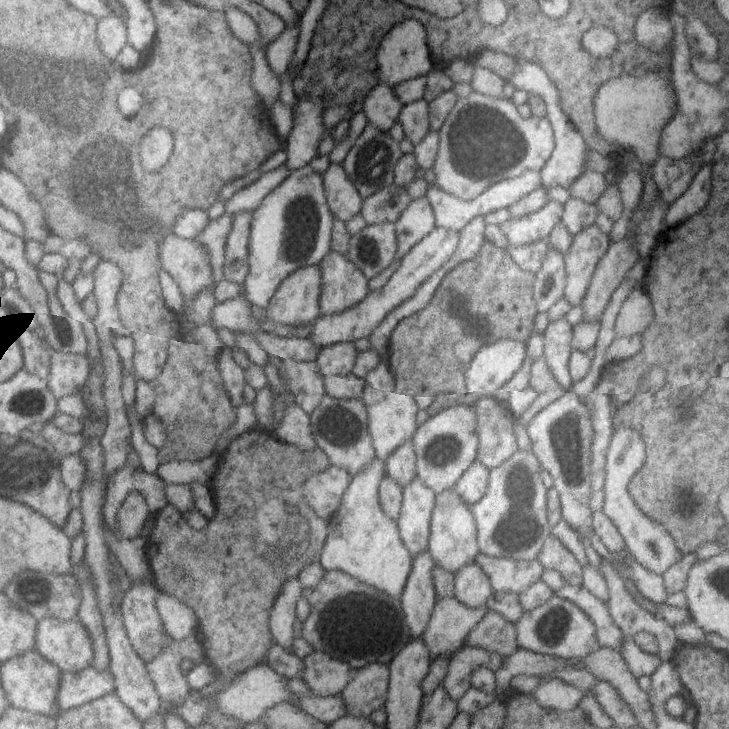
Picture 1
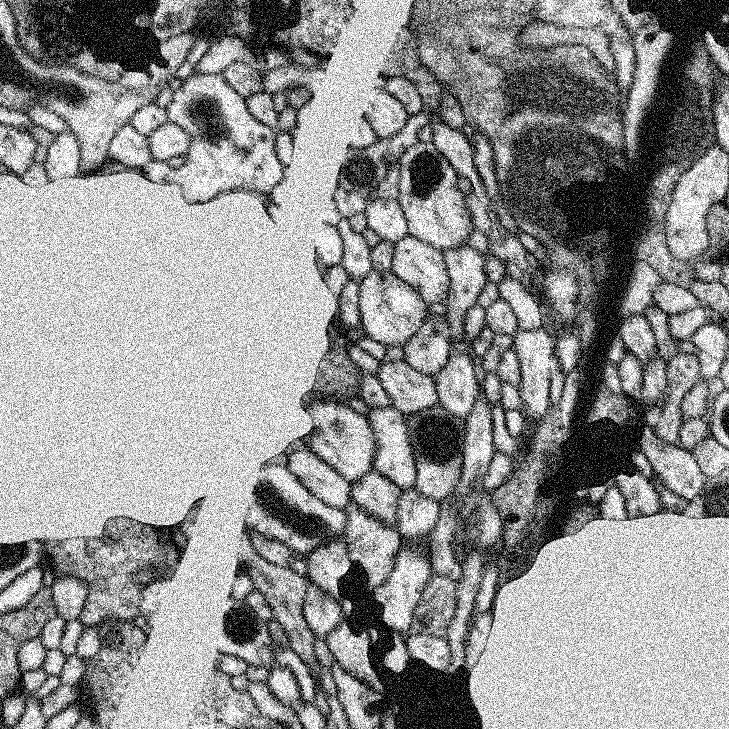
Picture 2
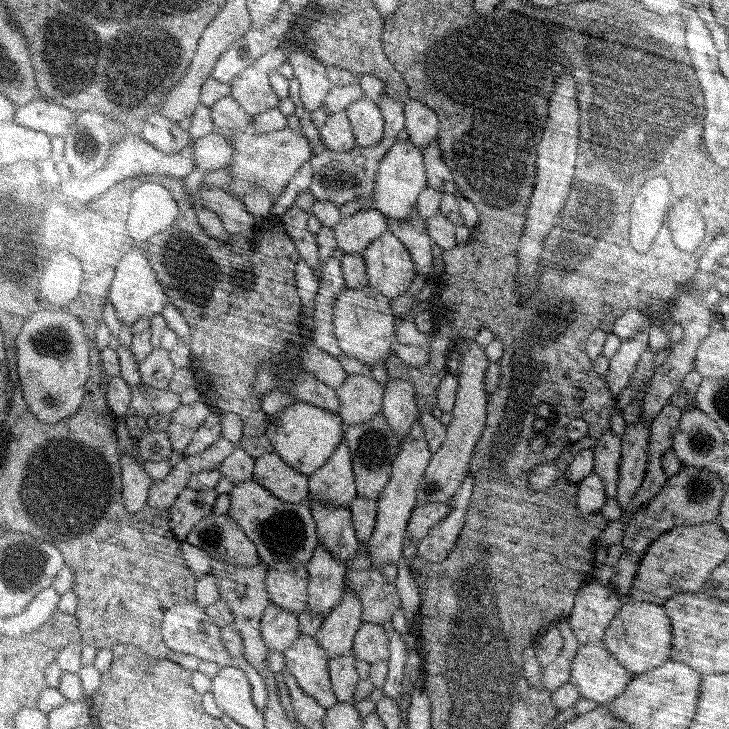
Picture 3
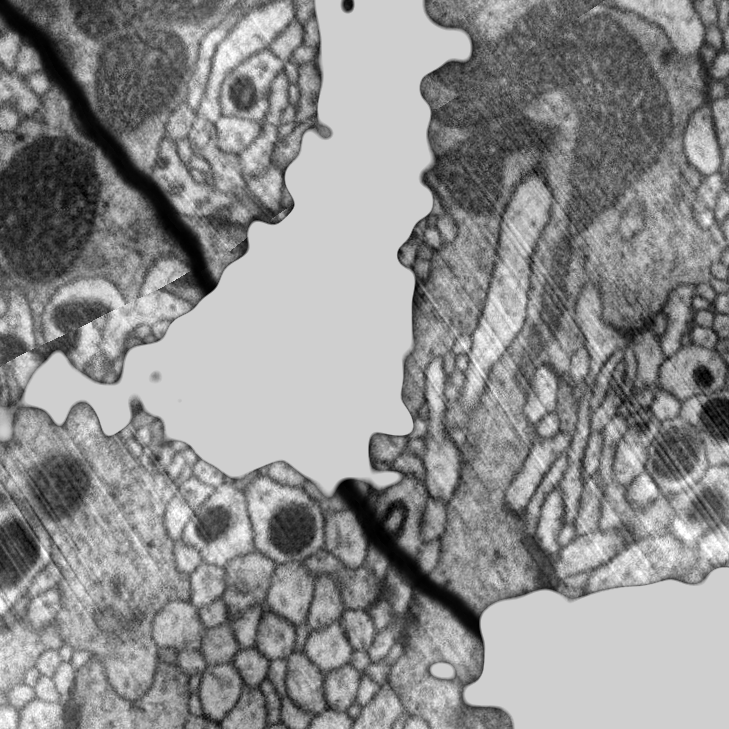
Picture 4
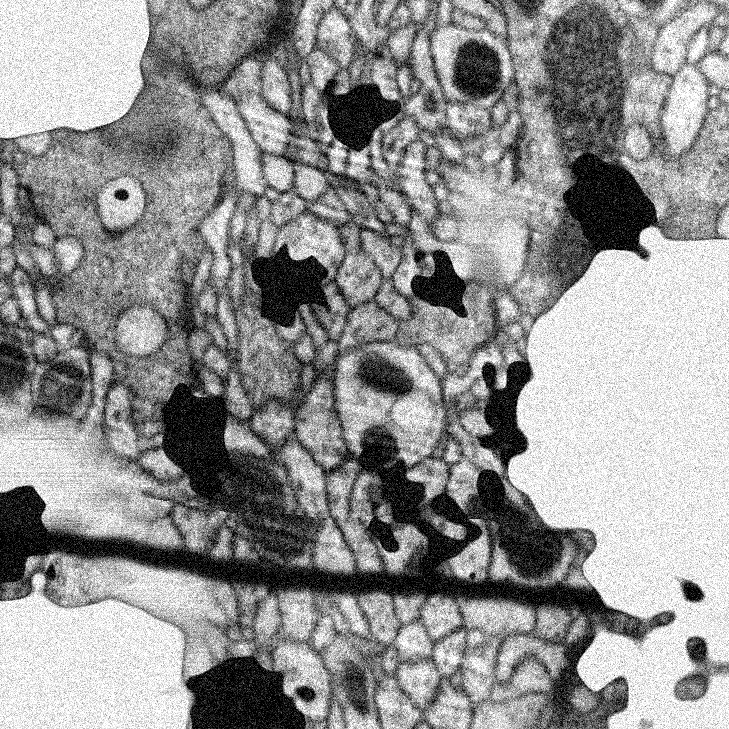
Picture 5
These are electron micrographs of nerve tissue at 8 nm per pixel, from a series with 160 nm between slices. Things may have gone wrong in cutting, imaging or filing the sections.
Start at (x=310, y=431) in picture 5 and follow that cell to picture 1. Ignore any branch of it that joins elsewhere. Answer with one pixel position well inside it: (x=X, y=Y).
(x=344, y=286)

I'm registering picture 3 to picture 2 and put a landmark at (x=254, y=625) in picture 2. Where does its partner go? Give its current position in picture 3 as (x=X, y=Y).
(x=216, y=626)

